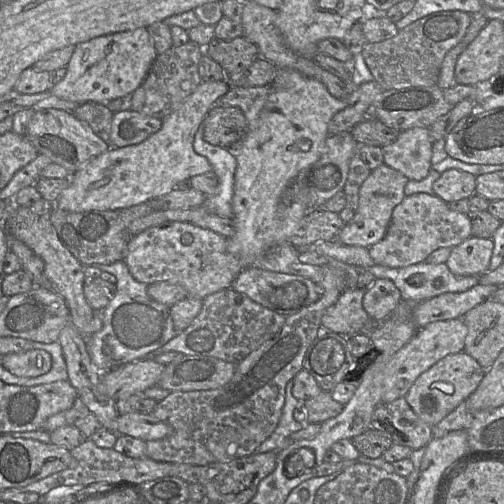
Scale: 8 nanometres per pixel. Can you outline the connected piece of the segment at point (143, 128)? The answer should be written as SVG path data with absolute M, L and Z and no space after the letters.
M134 110L114 113L111 126L110 146L125 147L143 142L162 126L163 119Z

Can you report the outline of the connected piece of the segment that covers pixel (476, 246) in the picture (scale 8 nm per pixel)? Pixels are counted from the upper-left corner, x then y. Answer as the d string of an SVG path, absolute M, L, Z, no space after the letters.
M471 236L451 248L446 265L456 276L473 276L486 272L490 266L494 243L491 238Z

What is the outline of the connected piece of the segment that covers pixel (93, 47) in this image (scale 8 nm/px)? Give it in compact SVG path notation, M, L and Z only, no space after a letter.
M145 27L116 32L92 38L75 45L74 52L66 66L65 77L51 89L55 96L80 105L94 102L107 105L111 100L132 95L145 79L158 53Z

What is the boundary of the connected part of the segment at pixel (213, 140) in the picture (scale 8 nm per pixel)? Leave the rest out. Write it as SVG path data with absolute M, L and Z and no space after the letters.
M214 105L203 120L203 139L215 146L229 148L247 133L247 120L238 107Z

